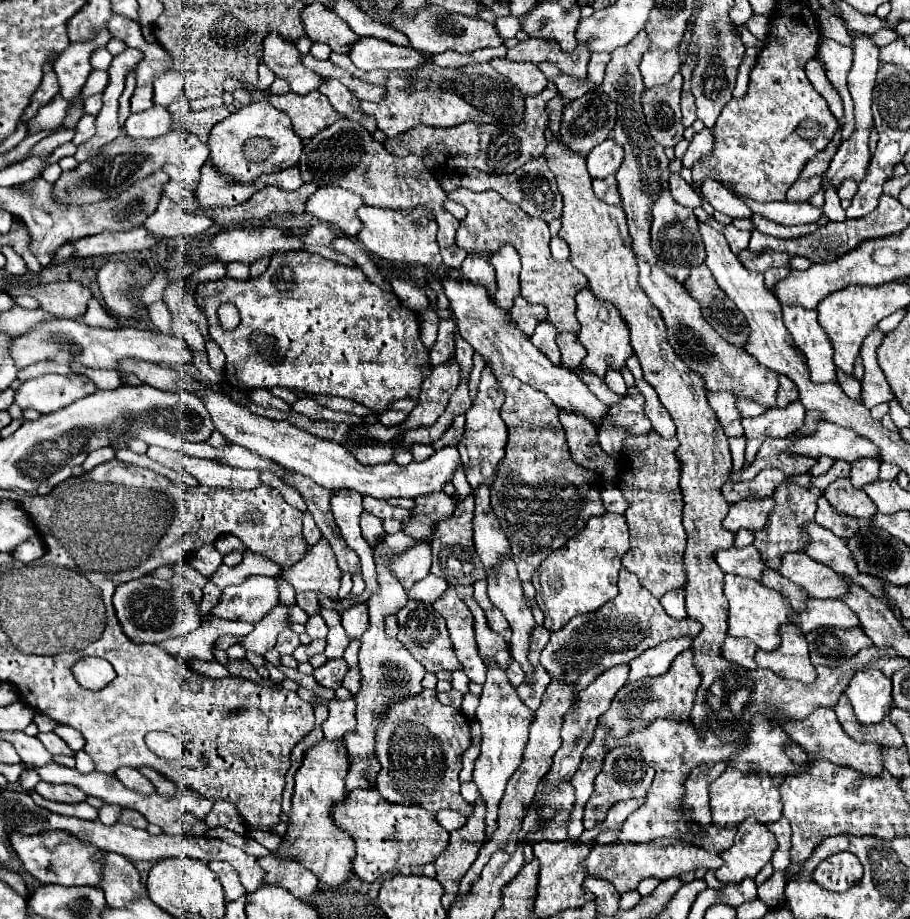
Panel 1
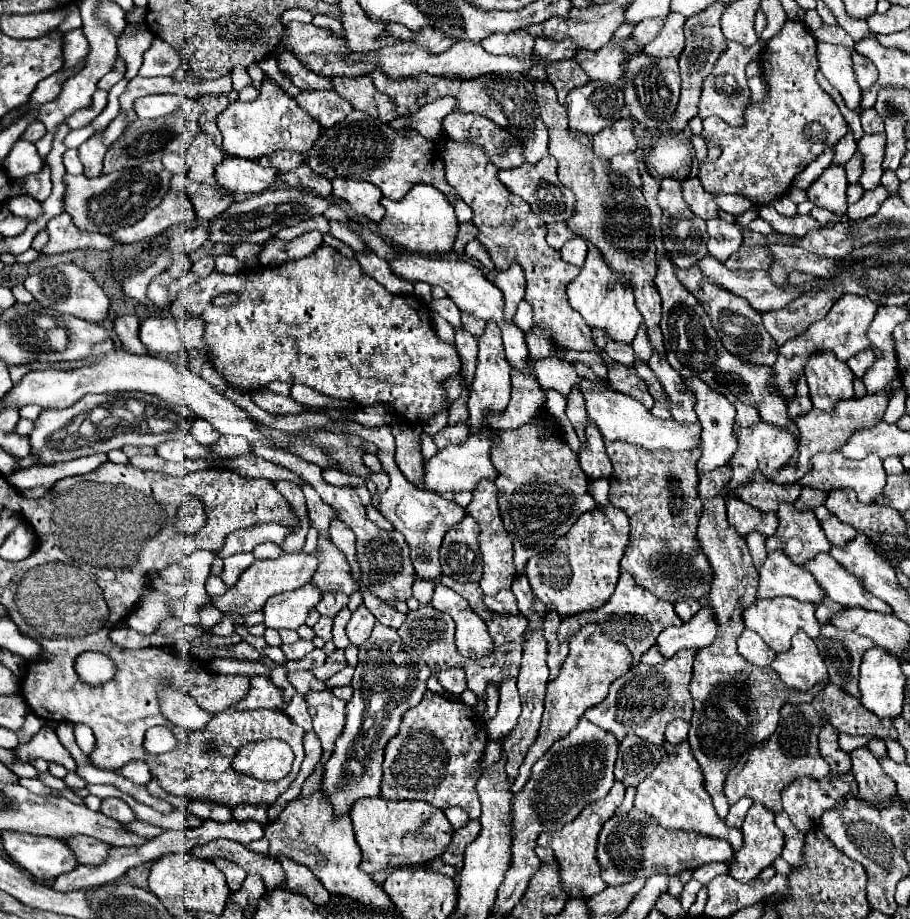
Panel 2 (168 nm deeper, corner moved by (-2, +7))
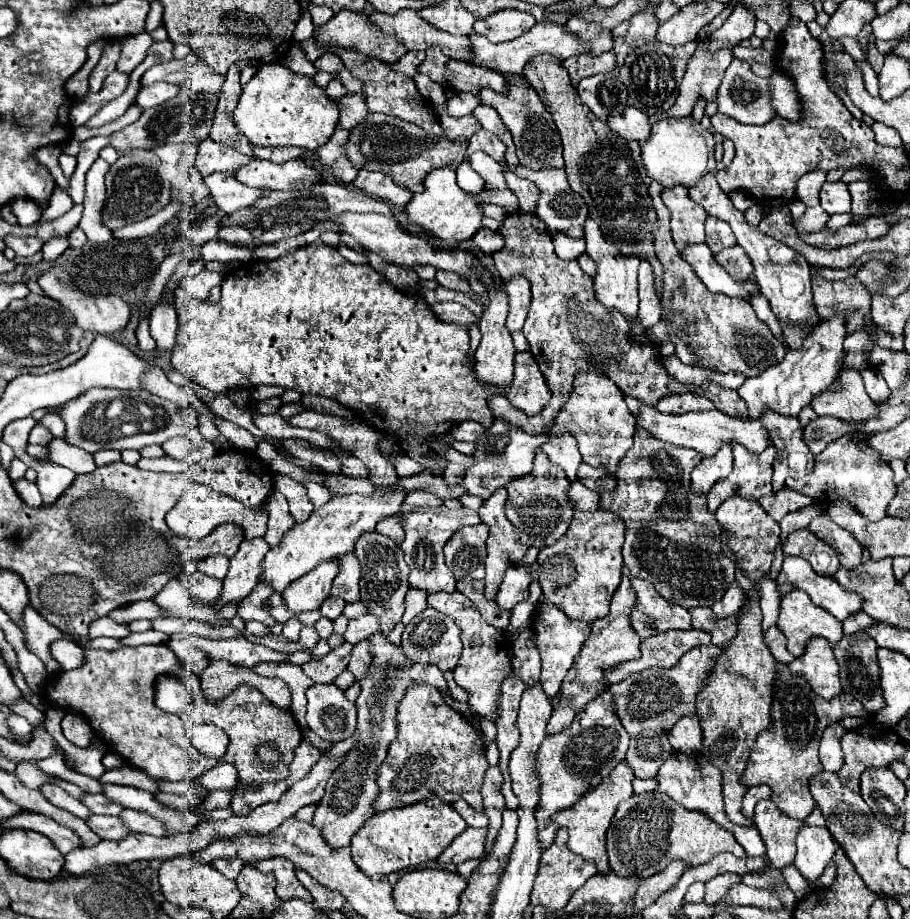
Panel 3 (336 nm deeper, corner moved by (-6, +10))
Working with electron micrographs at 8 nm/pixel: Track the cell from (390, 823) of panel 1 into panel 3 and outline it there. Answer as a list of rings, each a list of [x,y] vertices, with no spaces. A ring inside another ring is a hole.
[[[437,797],[413,803],[409,807],[387,809],[387,811],[375,813],[369,821],[365,821],[361,831],[353,835],[351,839],[353,861],[369,877],[389,875],[393,871],[401,871],[401,869],[437,859],[443,853],[443,849],[465,827],[467,823],[461,819],[461,815],[449,803]]]

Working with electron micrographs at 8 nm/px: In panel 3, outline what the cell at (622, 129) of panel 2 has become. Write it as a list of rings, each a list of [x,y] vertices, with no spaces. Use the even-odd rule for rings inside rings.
[[[627,107],[619,117],[609,117],[607,123],[625,141],[645,141],[651,131],[647,115],[635,107]]]

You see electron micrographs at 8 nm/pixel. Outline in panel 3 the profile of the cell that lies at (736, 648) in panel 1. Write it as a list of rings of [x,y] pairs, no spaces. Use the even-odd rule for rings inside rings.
[[[769,627],[765,633],[763,633],[763,639],[765,639],[765,645],[769,647],[771,655],[779,661],[779,663],[791,663],[795,657],[787,651],[785,647],[785,637],[781,635],[781,631],[777,631],[777,627]]]

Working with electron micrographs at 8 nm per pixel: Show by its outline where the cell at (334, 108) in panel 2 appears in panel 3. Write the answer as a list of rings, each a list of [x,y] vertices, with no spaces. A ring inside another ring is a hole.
[[[347,93],[335,101],[339,107],[339,127],[351,129],[369,113],[365,107],[365,97],[361,93]]]

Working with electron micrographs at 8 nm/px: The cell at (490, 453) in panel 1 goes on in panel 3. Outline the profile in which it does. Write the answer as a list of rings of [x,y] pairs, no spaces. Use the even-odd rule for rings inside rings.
[[[497,287],[497,291],[493,291],[493,295],[489,295],[489,307],[485,309],[481,321],[479,321],[479,329],[481,329],[481,345],[477,347],[475,353],[475,367],[473,373],[477,377],[479,383],[485,385],[495,385],[495,387],[509,387],[513,381],[513,357],[515,357],[515,347],[513,347],[513,339],[511,333],[505,327],[505,319],[507,319],[507,299],[505,293],[501,291],[501,287]]]

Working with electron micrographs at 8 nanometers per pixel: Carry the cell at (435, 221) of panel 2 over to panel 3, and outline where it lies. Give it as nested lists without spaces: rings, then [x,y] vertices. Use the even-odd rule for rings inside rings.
[[[435,169],[431,171],[423,181],[423,191],[415,193],[411,201],[405,207],[407,217],[411,223],[421,227],[429,239],[437,243],[447,243],[449,247],[459,245],[467,239],[471,239],[481,229],[481,211],[477,209],[477,203],[457,185],[455,171],[453,169]]]

